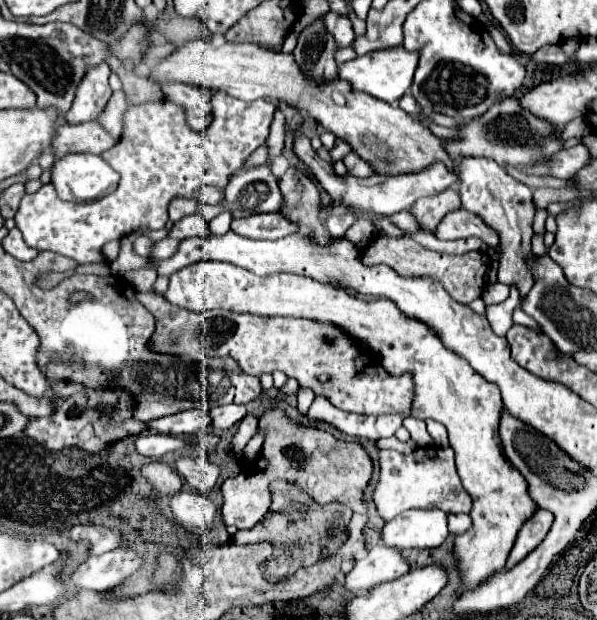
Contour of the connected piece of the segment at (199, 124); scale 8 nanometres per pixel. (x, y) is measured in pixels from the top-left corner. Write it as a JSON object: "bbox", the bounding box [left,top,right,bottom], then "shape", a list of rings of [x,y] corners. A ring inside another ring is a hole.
{"bbox":[162,82,212,132],"shape":[[[164,82],[162,92],[168,100],[180,104],[188,112],[188,124],[200,132],[208,128],[212,122],[212,112],[210,112],[210,90],[198,88],[192,84],[180,84],[180,82]]]}

